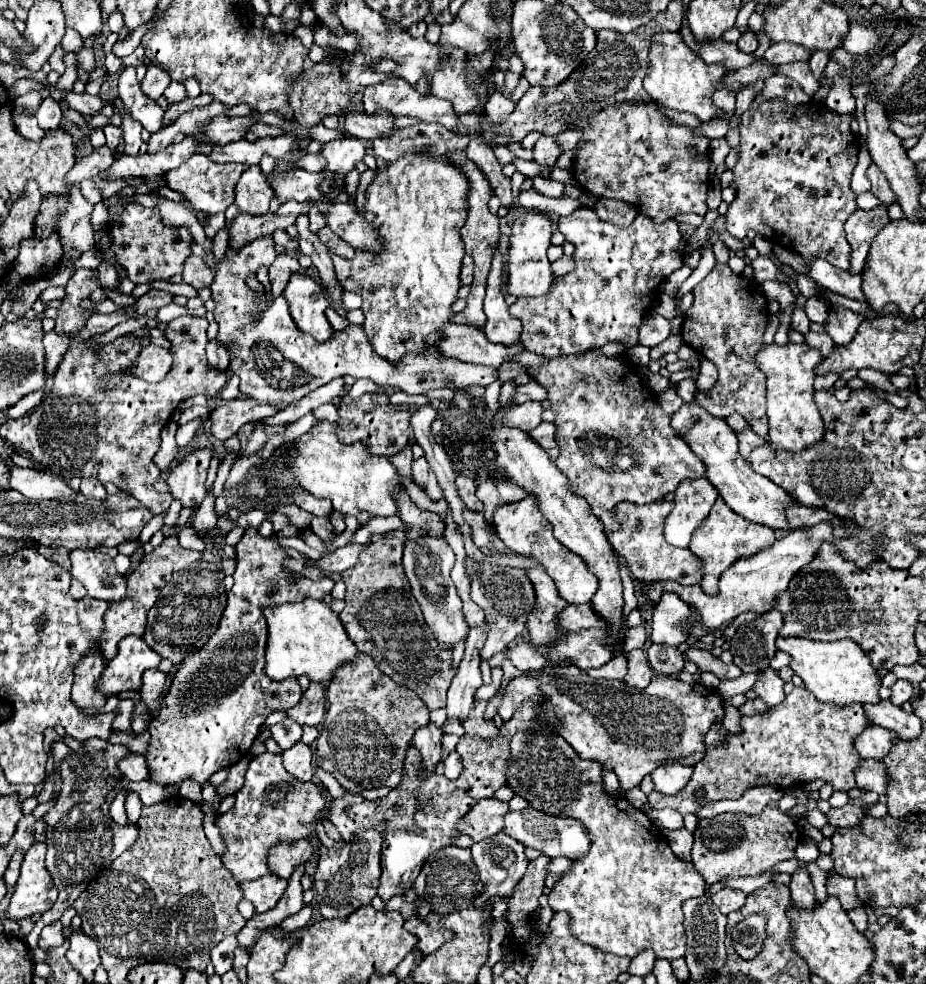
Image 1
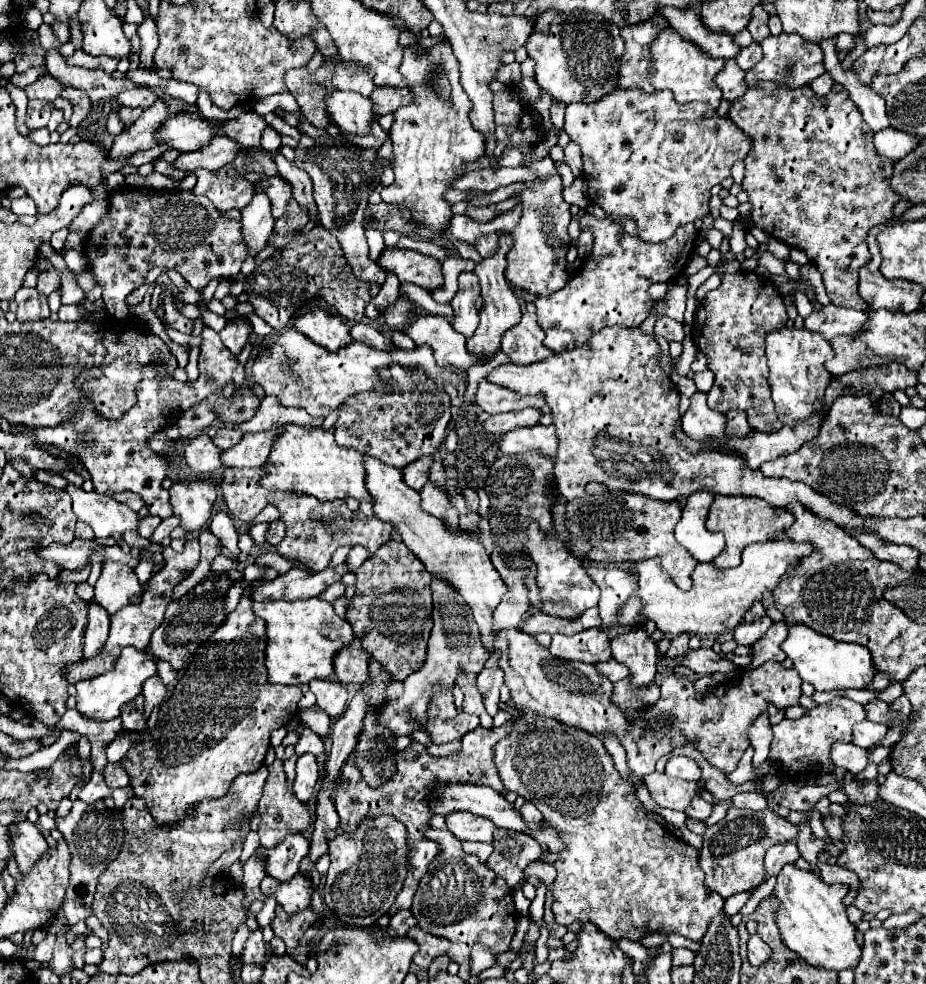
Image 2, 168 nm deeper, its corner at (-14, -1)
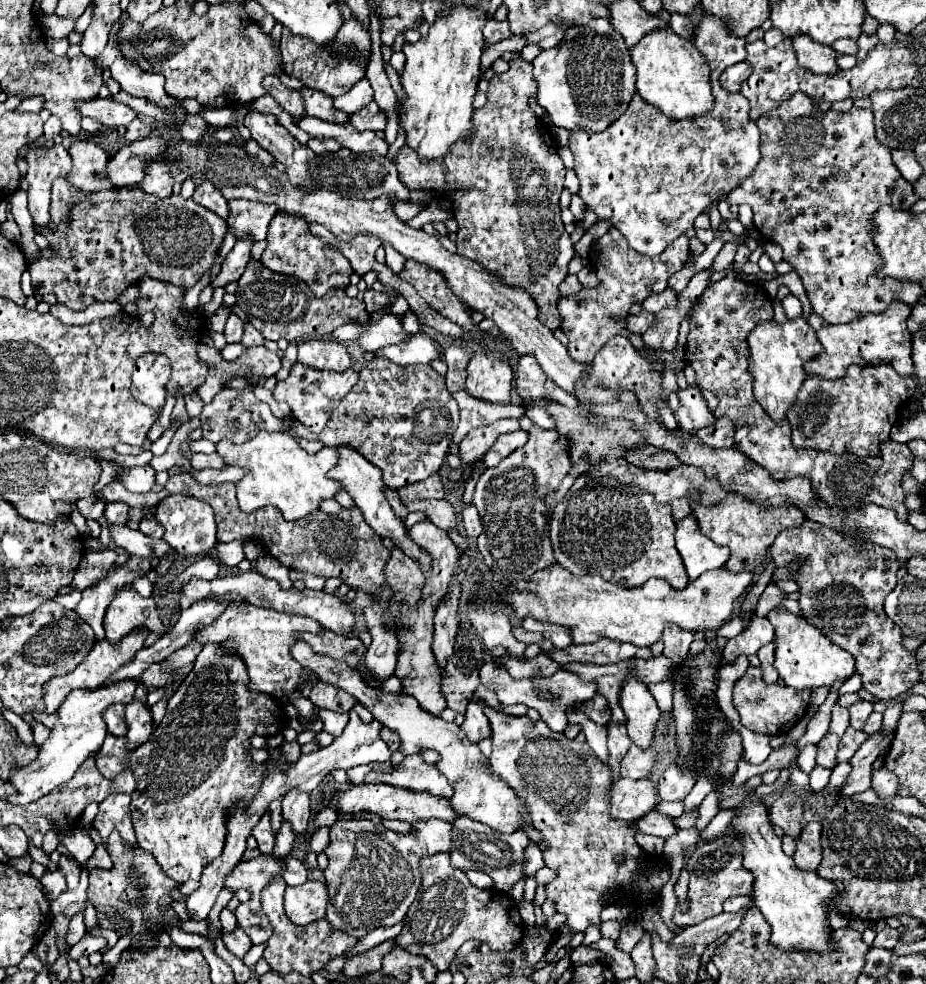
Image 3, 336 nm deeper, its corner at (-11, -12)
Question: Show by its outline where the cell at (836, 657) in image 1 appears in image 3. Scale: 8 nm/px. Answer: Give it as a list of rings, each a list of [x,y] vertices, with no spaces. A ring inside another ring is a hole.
[[[775,608],[767,614],[767,620],[775,626],[775,668],[787,686],[795,690],[815,690],[821,686],[831,688],[837,680],[847,680],[855,674],[855,658],[843,648],[831,644],[801,616],[789,614],[785,608]]]

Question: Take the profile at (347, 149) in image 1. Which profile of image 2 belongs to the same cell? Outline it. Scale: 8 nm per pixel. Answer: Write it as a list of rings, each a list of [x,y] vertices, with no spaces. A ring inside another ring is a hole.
[[[300,133],[294,163],[300,169],[304,169],[314,183],[314,201],[318,205],[322,227],[326,227],[338,239],[344,253],[364,253],[363,255],[345,254],[351,272],[363,282],[382,286],[386,272],[368,257],[368,243],[362,221],[364,221],[364,209],[368,205],[368,197],[380,185],[384,161],[378,157],[376,151],[356,147],[344,137],[322,135],[312,139],[306,133]]]

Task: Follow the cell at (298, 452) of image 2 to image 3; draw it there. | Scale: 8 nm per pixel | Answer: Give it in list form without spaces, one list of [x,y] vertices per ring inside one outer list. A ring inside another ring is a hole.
[[[261,430],[261,434],[245,444],[219,442],[217,454],[225,458],[225,464],[241,466],[243,470],[247,470],[245,478],[237,482],[239,508],[245,512],[253,512],[263,506],[275,506],[283,512],[287,520],[297,520],[319,510],[321,500],[335,498],[337,492],[343,488],[341,482],[327,478],[327,472],[339,462],[337,448],[325,446],[317,454],[309,454],[299,446],[297,438],[287,432]]]

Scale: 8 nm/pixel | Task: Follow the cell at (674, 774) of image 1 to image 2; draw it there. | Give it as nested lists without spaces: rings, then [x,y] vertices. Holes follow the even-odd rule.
[[[672,757],[666,765],[666,773],[686,781],[700,781],[700,767],[690,757]]]

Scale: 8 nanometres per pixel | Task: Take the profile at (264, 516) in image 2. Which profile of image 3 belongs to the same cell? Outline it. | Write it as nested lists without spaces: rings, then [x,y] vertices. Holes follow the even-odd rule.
[[[233,540],[233,542],[227,542],[227,544],[217,544],[219,560],[227,566],[237,566],[245,558],[243,544],[245,544],[245,540]]]

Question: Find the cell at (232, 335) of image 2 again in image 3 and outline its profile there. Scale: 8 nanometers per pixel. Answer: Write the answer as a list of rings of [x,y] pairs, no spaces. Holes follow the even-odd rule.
[[[231,314],[231,316],[229,316],[223,334],[225,334],[225,338],[227,338],[229,344],[241,340],[241,336],[243,336],[243,322],[241,322],[241,318],[239,318],[237,314]]]

